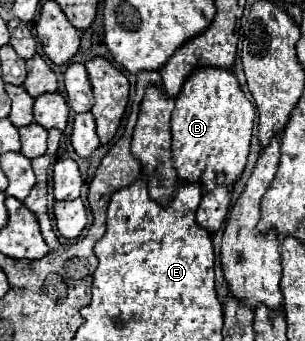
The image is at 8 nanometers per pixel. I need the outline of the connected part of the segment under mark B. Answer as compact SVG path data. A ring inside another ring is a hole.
M214 66L196 68L186 78L180 94L176 96L176 108L172 112L172 162L178 172L178 178L184 182L202 182L206 190L212 190L216 184L232 186L246 166L254 116L256 110L252 102L246 98L232 70Z

